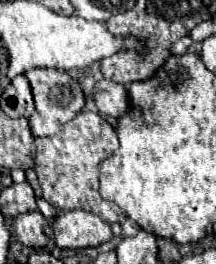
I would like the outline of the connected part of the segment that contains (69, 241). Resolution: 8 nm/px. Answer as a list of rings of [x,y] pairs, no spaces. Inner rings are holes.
[[[85,210],[63,212],[53,222],[55,244],[59,248],[97,247],[113,238],[111,226],[97,214]]]

